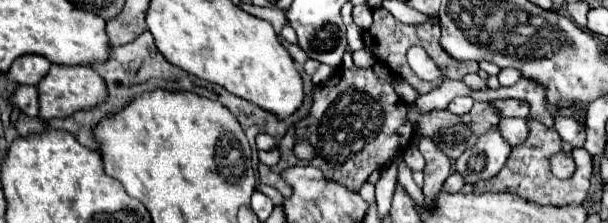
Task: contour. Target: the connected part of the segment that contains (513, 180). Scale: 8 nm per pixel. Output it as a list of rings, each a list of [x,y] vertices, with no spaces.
[[[528,119],[530,127],[530,137],[526,143],[512,147],[512,153],[500,169],[500,173],[488,181],[480,181],[474,185],[474,191],[484,193],[484,191],[510,191],[516,193],[532,203],[538,205],[580,205],[588,197],[588,187],[590,187],[590,175],[592,175],[592,157],[586,149],[574,149],[574,161],[576,161],[576,173],[572,179],[558,179],[552,175],[548,159],[560,151],[560,135],[556,131],[546,129],[542,123]]]

